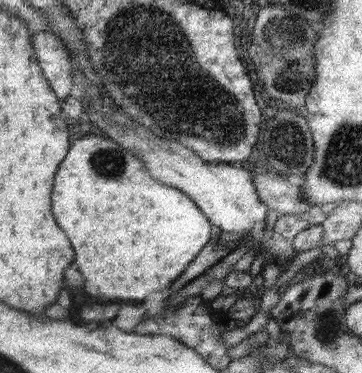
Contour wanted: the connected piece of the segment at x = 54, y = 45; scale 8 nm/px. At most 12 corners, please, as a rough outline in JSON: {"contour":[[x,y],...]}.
{"contour":[[50,31],[31,35],[44,78],[62,101],[73,94],[66,50]]}

